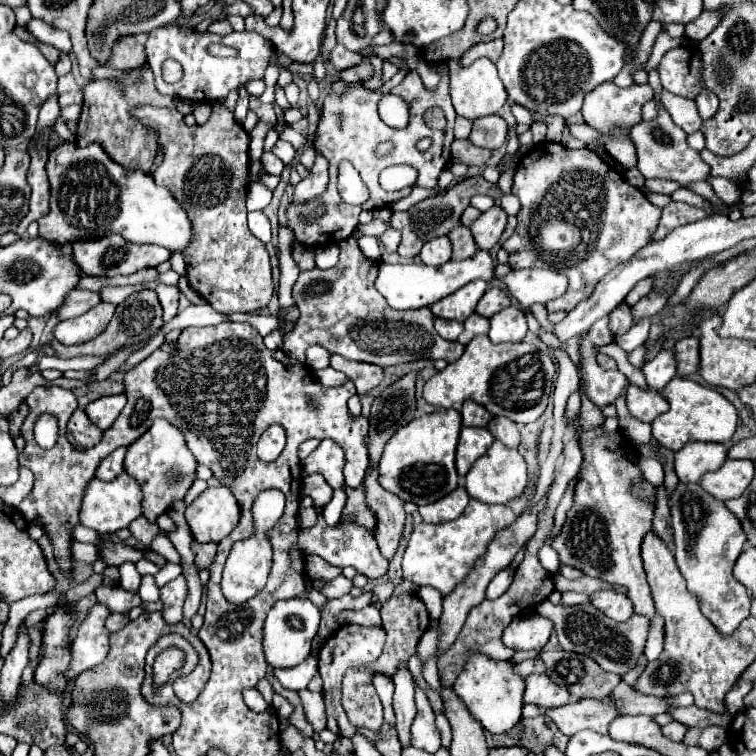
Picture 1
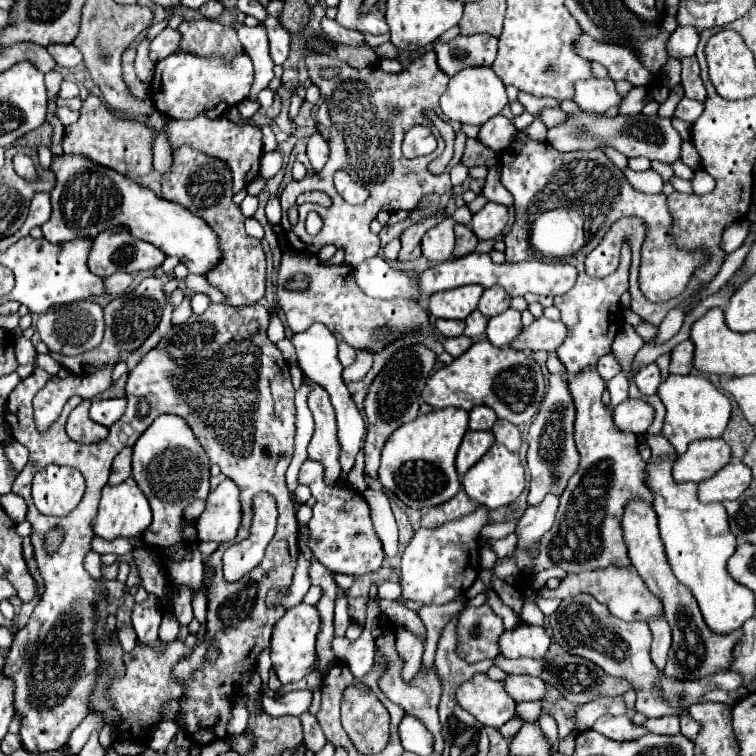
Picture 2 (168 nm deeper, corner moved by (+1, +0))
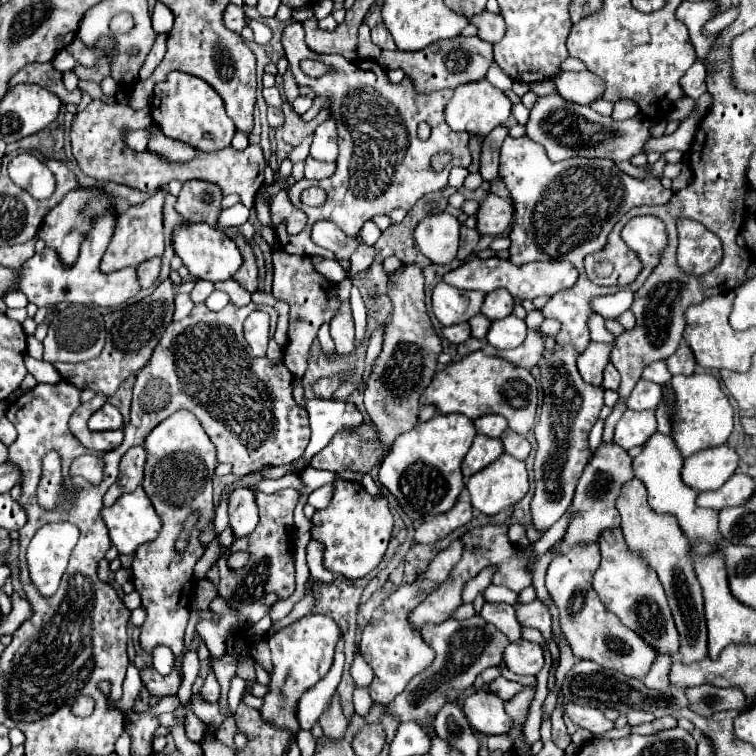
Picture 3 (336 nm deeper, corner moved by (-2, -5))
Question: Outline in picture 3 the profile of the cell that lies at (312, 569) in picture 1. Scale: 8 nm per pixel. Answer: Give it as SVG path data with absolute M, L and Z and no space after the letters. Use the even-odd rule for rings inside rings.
M335 691L331 703L327 705L323 717L321 717L321 727L323 727L323 733L328 737L331 737L333 741L341 739L347 729L348 721L347 717L343 715L343 707L341 707L341 699L339 699L339 693Z

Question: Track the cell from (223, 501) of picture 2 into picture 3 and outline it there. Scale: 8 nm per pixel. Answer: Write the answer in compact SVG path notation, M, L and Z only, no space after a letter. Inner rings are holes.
M235 489L229 495L229 527L237 539L247 537L257 527L259 515L255 505L255 493L249 489Z

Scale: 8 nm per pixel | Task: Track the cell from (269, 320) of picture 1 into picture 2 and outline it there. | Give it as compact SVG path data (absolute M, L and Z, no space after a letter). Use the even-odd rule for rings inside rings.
M270 316L270 326L268 326L268 338L272 342L280 342L284 338L284 326L278 316Z

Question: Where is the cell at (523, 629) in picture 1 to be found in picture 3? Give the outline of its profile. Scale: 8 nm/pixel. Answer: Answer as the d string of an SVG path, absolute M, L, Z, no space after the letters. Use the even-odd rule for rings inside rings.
M519 639L507 645L503 653L503 663L509 671L517 675L537 675L543 669L545 659L539 643Z

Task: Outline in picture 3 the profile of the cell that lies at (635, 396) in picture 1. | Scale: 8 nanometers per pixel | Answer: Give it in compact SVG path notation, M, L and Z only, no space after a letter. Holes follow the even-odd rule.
M627 409L615 427L613 441L619 447L629 451L631 447L643 445L647 441L647 437L651 437L651 433L655 433L655 427L657 427L657 421L655 421L653 411L635 413L635 411Z

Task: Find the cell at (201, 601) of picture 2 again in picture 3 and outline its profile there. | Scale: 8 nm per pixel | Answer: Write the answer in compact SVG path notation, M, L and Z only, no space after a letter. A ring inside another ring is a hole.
M229 654L221 657L221 659L213 659L211 661L211 667L215 669L215 677L217 677L217 681L219 681L219 685L221 685L221 711L225 711L227 709L227 691L229 691L229 681L231 681L231 677L236 675L238 660L232 657Z

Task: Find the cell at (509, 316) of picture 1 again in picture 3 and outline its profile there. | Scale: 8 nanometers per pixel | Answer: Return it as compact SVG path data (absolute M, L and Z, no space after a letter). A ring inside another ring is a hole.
M509 315L505 319L493 321L487 333L487 341L495 349L513 349L521 345L521 341L525 339L525 333L527 333L525 321L517 319L515 315Z

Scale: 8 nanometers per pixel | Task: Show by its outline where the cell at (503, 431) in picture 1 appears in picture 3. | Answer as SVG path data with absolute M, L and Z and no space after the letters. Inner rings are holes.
M507 429L507 431L503 433L501 441L503 441L505 451L507 451L509 455L513 455L515 459L521 459L521 461L527 459L527 455L529 455L529 451L531 451L531 445L529 445L529 441L525 439L525 435L519 435L519 433Z

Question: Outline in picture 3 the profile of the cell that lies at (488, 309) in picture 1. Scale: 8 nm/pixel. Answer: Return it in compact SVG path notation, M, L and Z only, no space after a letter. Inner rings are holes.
M495 289L485 295L481 313L487 319L491 319L491 321L505 319L507 315L511 315L511 311L513 311L513 297L511 297L511 293L507 293L507 289Z

